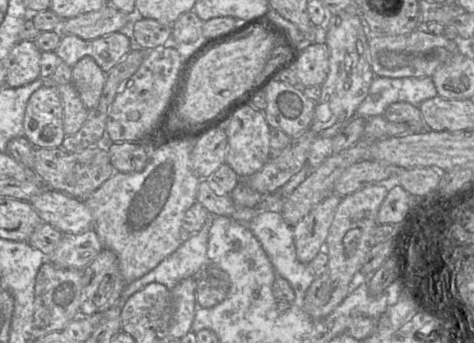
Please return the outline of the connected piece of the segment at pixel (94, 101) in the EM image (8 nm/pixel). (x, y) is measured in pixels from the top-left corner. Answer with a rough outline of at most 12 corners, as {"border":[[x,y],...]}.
{"border":[[91,56],[72,68],[72,83],[88,110],[101,98],[107,74]]}

